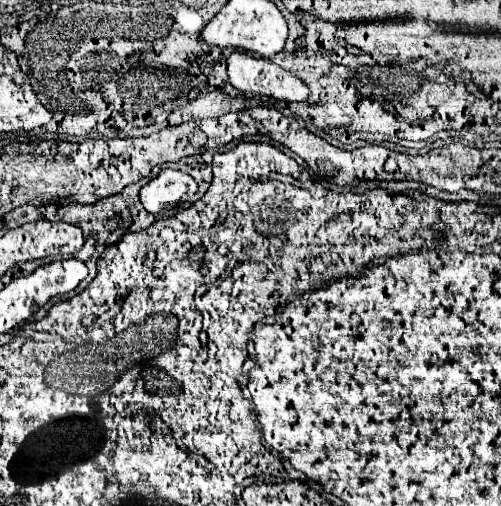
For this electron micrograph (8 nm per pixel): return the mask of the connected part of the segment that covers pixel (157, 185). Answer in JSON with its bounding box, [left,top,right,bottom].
[141,169,197,213]

